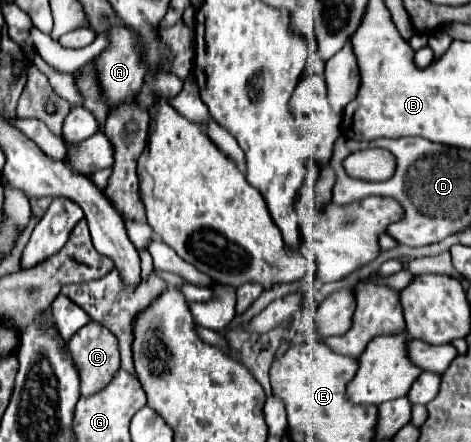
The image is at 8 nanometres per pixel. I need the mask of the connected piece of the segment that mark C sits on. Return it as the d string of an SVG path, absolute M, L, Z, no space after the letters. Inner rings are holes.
M98 322L86 324L82 326L67 343L67 350L72 360L76 362L78 368L78 376L80 376L80 394L82 396L90 396L96 390L104 388L110 380L112 374L120 368L120 358L118 358L118 340L114 338L114 334L100 326Z

